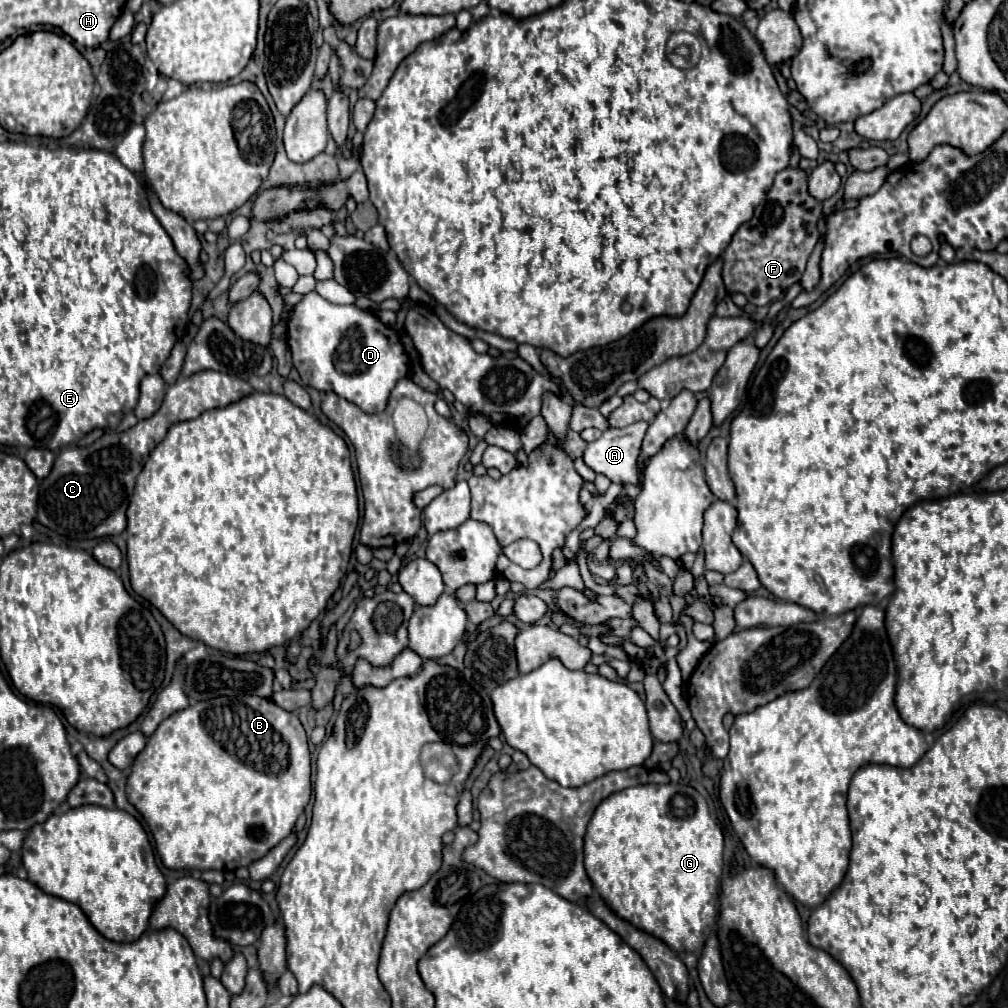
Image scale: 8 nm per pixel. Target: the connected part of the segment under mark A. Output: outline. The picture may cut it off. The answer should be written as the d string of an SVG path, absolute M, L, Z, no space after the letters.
M635 422L625 428L609 428L603 432L603 436L595 442L587 444L587 450L583 454L585 464L597 472L607 476L611 482L631 482L637 484L637 460L641 456L641 444L645 438L645 432L649 428L649 422Z

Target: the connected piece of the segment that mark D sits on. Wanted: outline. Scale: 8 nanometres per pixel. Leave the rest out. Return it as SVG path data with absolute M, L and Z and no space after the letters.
M317 292L305 294L303 300L293 308L287 342L293 354L293 366L297 368L305 386L315 388L319 392L335 392L337 396L357 404L367 414L377 414L385 410L391 390L395 388L397 380L401 380L409 370L407 354L393 328L385 326L373 312L359 310L353 304L351 306L331 304Z

